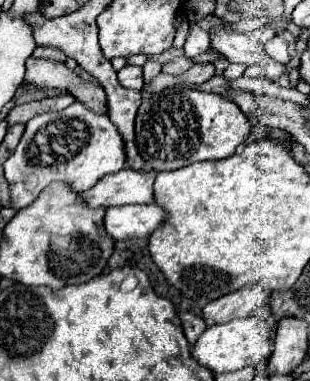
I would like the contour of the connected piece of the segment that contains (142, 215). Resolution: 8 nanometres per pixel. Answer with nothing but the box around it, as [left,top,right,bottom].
[104,202,168,240]

